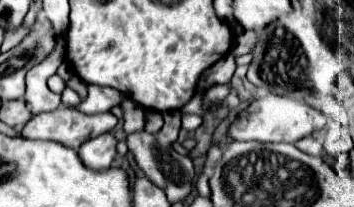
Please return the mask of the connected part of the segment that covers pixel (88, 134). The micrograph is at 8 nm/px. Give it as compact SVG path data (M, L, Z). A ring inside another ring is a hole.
M59 107L49 113L37 113L19 131L23 139L49 139L79 149L85 141L111 131L117 125L113 113L87 115L71 107Z

